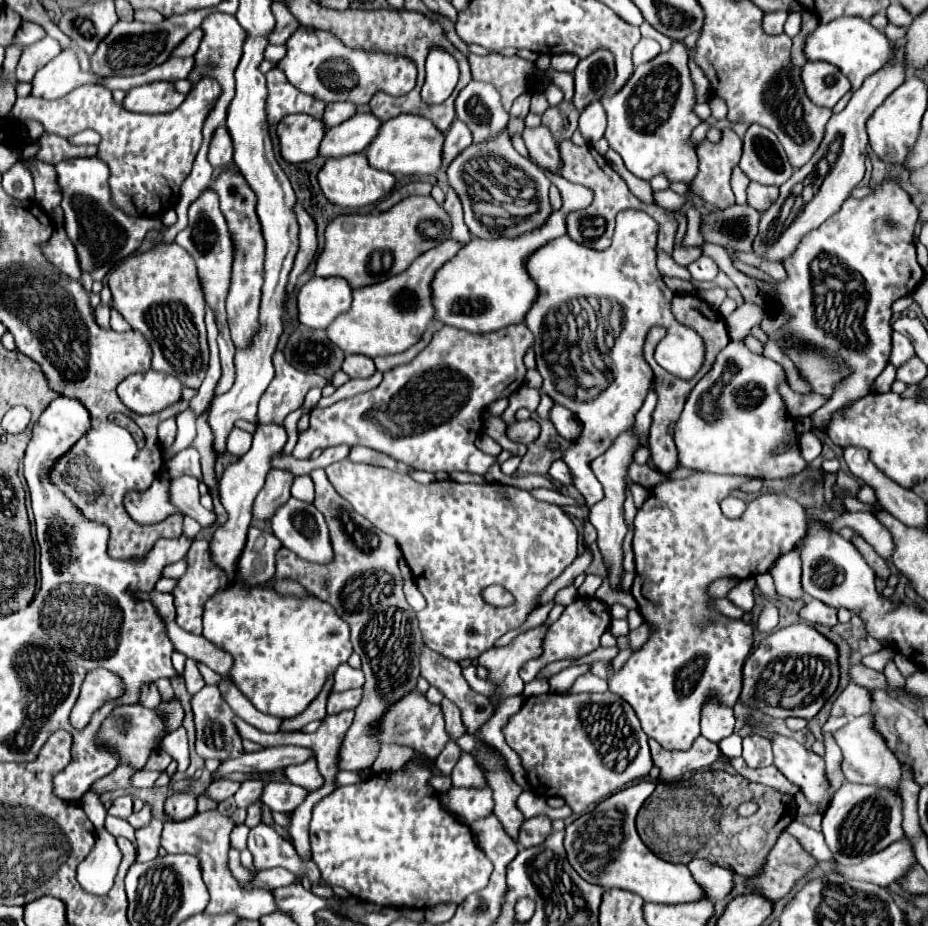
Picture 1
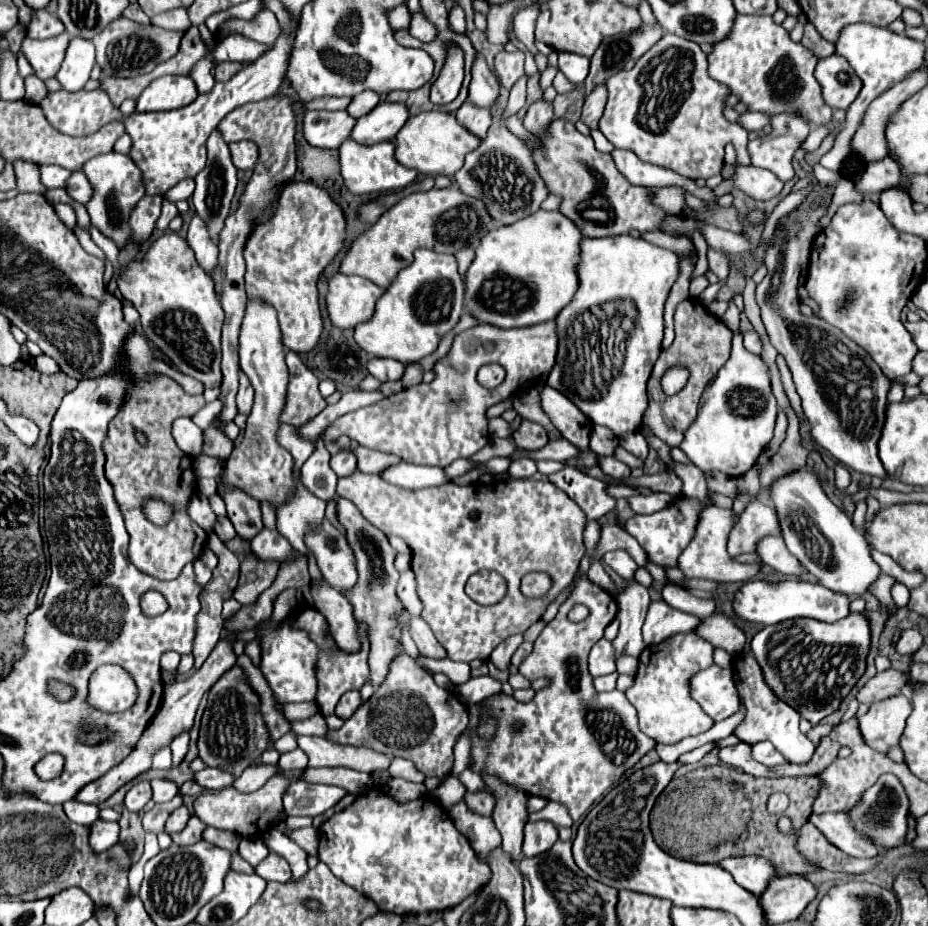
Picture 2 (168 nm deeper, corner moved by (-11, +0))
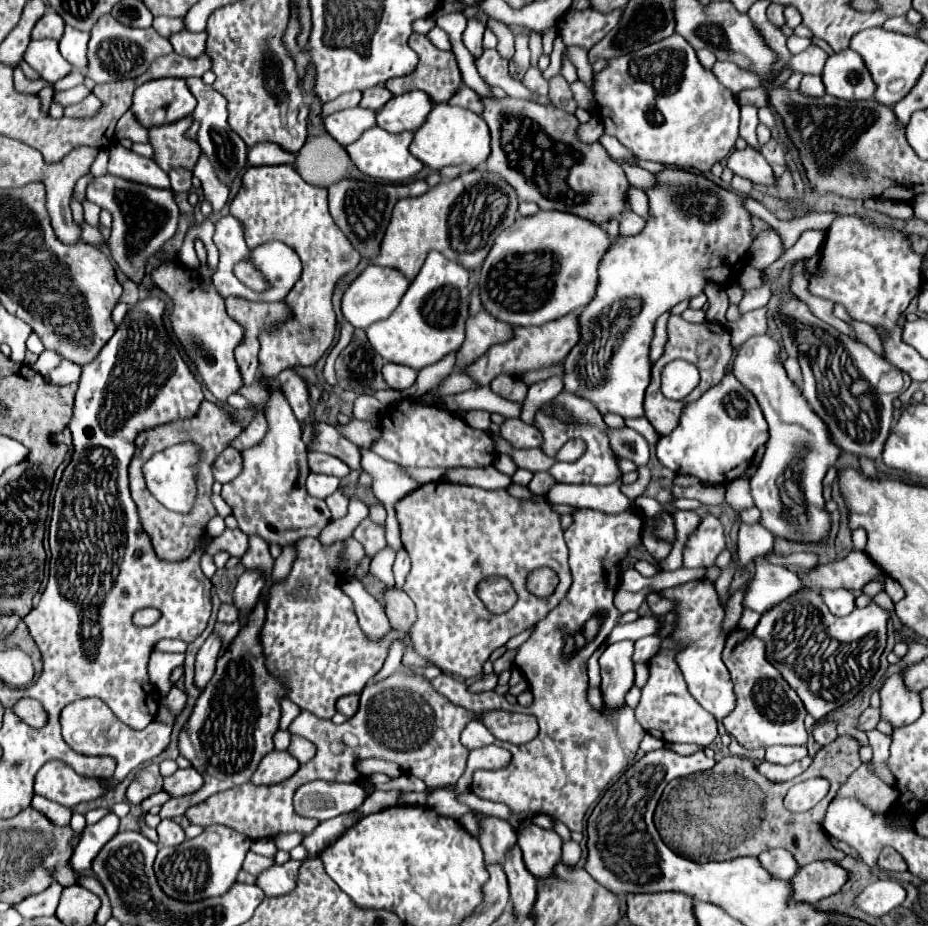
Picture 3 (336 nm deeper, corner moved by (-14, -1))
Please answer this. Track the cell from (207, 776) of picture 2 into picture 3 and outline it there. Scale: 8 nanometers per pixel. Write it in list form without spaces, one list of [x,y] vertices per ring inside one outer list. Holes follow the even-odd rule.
[[[193,767],[187,769],[177,769],[173,775],[163,779],[163,791],[169,793],[171,797],[181,797],[197,791],[203,785],[203,777],[199,771]]]

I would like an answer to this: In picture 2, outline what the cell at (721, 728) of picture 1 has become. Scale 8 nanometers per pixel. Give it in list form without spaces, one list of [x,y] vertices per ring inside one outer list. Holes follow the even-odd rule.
[[[710,666],[692,678],[692,698],[714,720],[722,722],[738,712],[740,698],[732,682],[732,670]]]

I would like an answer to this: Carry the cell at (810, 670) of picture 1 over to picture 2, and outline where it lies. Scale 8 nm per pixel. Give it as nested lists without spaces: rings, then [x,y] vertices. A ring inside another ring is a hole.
[[[850,614],[832,624],[796,618],[764,626],[752,638],[750,646],[770,690],[782,698],[782,702],[788,702],[788,706],[792,706],[802,718],[818,724],[822,718],[838,710],[840,702],[864,674],[870,628],[864,614]]]

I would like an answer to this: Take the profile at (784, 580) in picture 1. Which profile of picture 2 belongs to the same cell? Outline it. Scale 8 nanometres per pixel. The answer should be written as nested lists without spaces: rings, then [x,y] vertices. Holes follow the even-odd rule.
[[[762,538],[758,542],[758,556],[762,558],[762,562],[786,576],[800,576],[804,570],[800,566],[800,562],[788,552],[788,548],[784,546],[782,538]]]

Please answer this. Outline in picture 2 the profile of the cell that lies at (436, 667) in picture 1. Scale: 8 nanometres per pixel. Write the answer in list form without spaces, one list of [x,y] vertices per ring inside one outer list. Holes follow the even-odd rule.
[[[412,616],[412,618],[410,618],[410,634],[412,634],[418,650],[420,650],[424,656],[434,658],[434,660],[446,658],[444,648],[440,646],[440,642],[436,642],[430,626],[428,626],[420,616]]]

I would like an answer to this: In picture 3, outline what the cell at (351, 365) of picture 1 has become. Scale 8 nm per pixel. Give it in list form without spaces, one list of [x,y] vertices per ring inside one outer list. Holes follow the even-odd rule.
[[[385,363],[383,365],[383,377],[391,389],[403,391],[415,383],[417,371],[411,371],[411,367],[403,367],[397,363]]]

